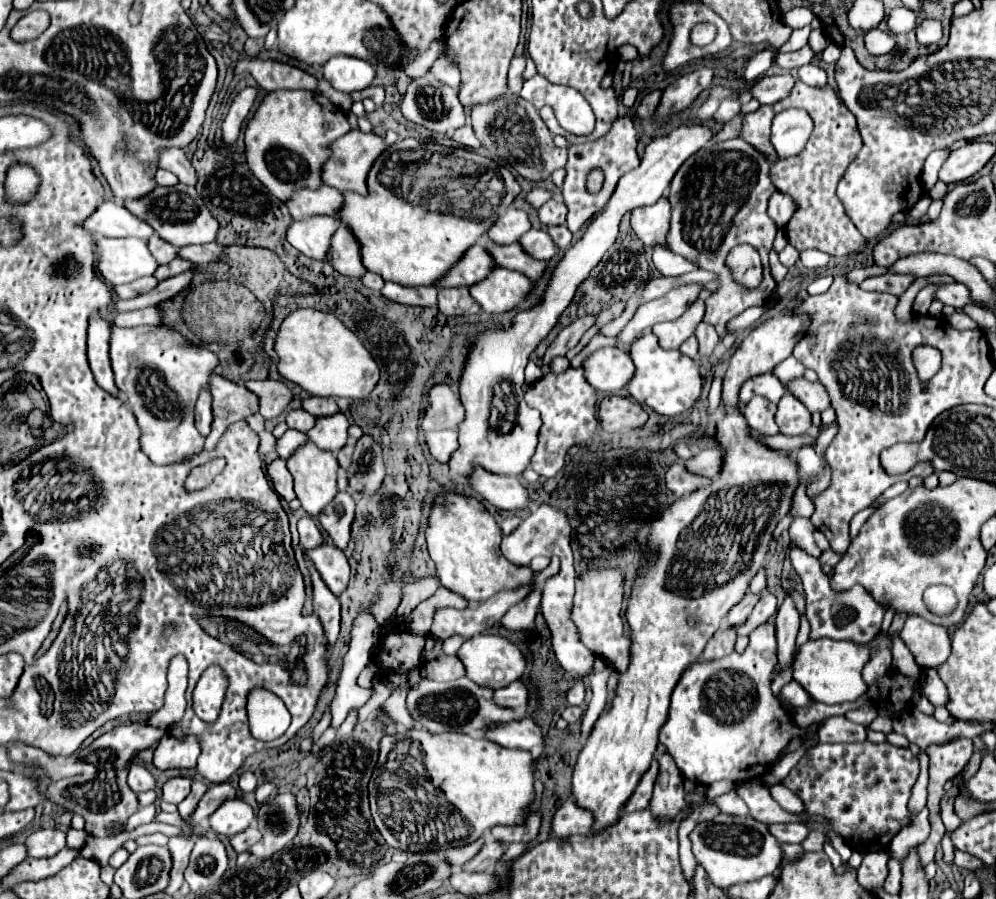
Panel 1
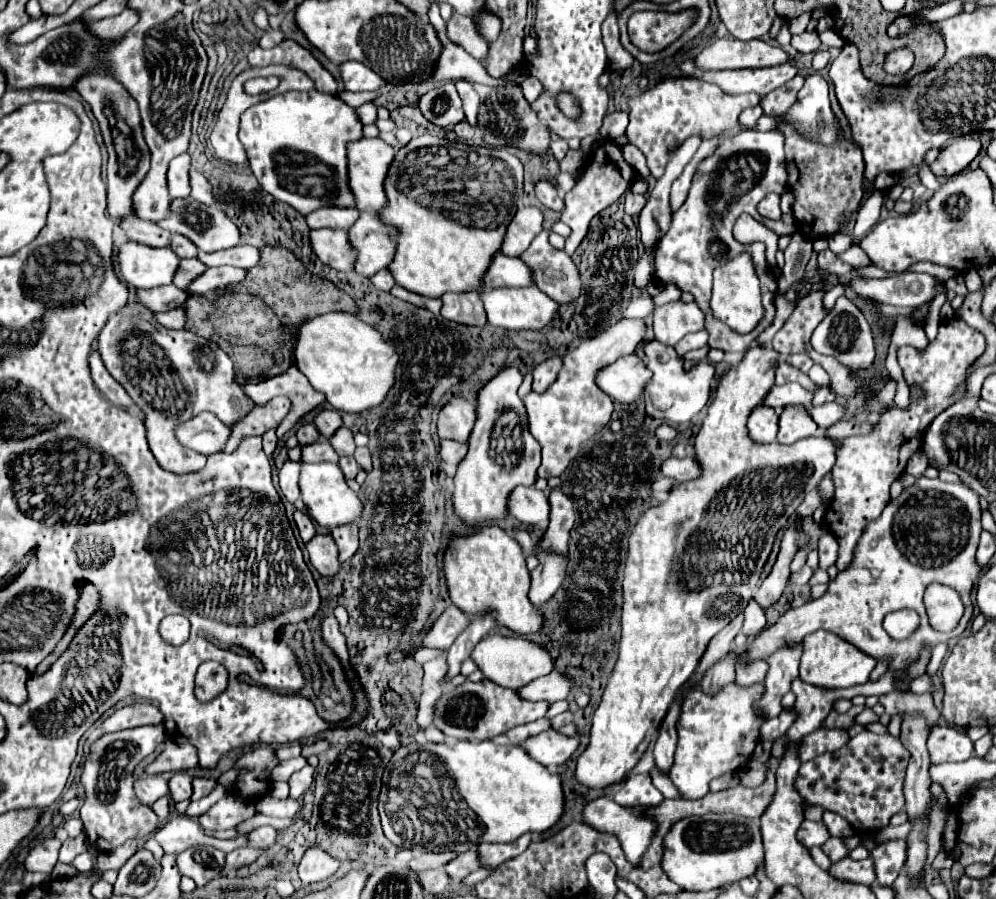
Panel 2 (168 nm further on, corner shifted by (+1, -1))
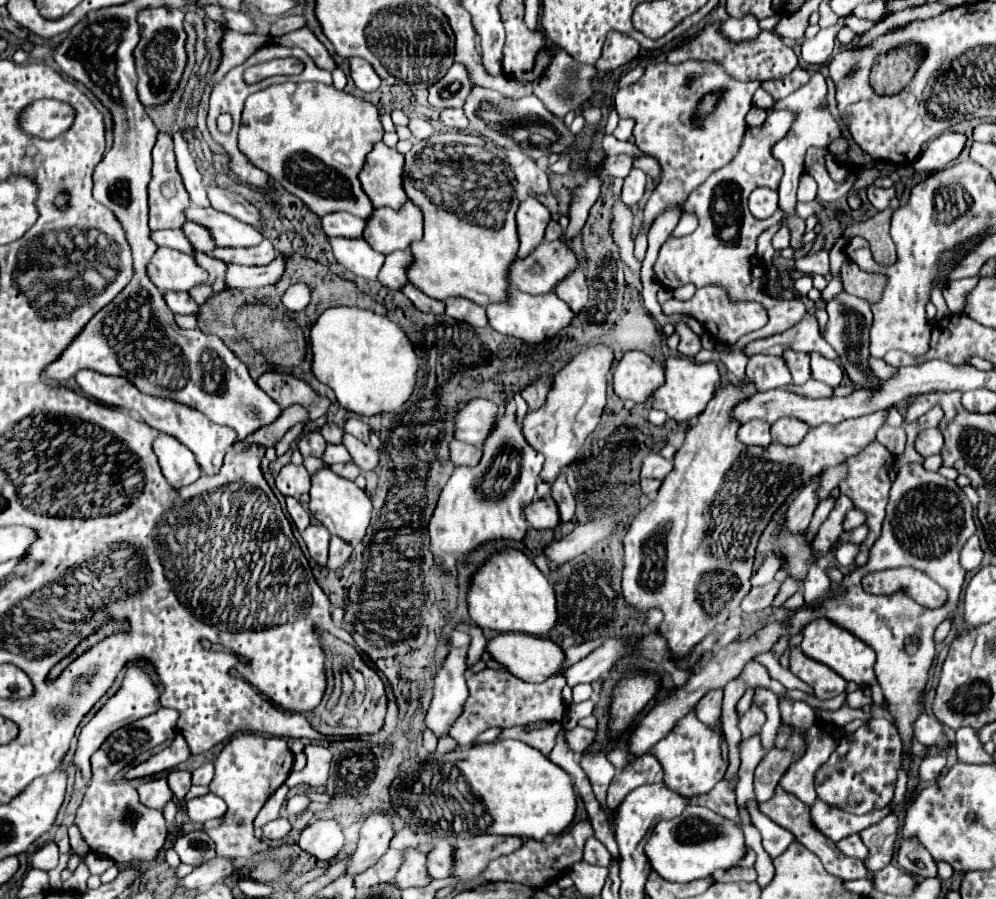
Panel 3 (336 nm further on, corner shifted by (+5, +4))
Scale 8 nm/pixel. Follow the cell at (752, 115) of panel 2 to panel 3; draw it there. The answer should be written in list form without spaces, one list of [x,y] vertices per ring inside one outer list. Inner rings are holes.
[[[753,106],[747,112],[747,126],[761,126],[765,122],[765,118],[767,118],[767,112],[761,110],[761,108],[757,108],[757,106]]]

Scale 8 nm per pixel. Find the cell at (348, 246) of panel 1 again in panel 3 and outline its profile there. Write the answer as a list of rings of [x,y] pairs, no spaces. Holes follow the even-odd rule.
[[[405,202],[399,210],[375,208],[365,222],[363,238],[379,254],[407,250],[411,242],[423,236],[423,216],[419,208]]]

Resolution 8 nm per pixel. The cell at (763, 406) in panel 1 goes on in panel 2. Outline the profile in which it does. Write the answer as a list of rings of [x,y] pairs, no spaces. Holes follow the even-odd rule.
[[[763,405],[763,407],[757,407],[751,417],[749,417],[749,437],[751,441],[755,443],[773,443],[775,441],[775,435],[777,435],[777,419],[779,415],[775,413],[775,409]]]

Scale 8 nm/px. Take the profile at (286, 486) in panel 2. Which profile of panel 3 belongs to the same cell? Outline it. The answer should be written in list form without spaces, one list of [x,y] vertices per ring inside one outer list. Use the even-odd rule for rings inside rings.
[[[285,464],[281,468],[281,472],[275,478],[275,486],[281,490],[283,496],[301,496],[305,492],[309,492],[309,474],[305,470],[305,466],[297,466],[297,464]]]

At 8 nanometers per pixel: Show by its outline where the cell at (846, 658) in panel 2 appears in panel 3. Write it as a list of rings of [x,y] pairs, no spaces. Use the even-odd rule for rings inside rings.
[[[819,618],[815,622],[811,622],[805,630],[803,630],[803,642],[801,642],[801,650],[807,658],[815,660],[815,662],[821,662],[825,666],[829,666],[833,672],[837,672],[841,678],[845,678],[847,682],[865,682],[871,686],[871,692],[873,692],[873,702],[877,706],[883,706],[885,704],[885,698],[881,694],[881,688],[877,684],[877,678],[875,678],[875,672],[873,672],[873,664],[875,664],[875,652],[863,644],[859,638],[855,638],[853,634],[849,634],[847,630],[831,624],[829,620],[825,618]]]

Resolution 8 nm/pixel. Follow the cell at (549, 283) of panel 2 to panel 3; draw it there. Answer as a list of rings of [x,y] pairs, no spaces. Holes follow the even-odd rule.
[[[579,268],[579,270],[575,270],[575,274],[569,274],[567,278],[563,278],[563,282],[559,282],[559,286],[555,286],[555,294],[573,312],[579,312],[587,302],[587,284],[585,284],[583,270]]]

